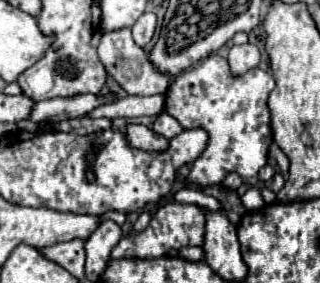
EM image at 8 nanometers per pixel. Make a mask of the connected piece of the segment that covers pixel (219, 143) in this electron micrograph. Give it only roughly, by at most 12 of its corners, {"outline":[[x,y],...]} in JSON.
{"outline":[[220,55],[178,75],[166,111],[210,133],[188,183],[258,183],[272,143],[262,69]]}

